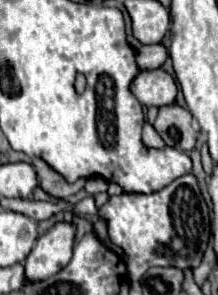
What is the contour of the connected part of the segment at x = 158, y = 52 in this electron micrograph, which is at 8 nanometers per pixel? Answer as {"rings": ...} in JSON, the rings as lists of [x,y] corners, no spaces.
{"rings":[[[162,44],[142,46],[136,54],[138,68],[142,68],[142,70],[156,70],[166,62],[166,58],[168,58],[168,50]]]}

